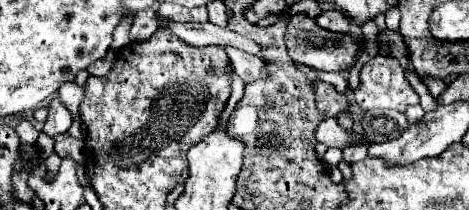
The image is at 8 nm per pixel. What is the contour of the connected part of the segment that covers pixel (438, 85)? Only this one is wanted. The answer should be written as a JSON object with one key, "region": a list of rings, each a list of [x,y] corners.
{"region":[[[418,77],[426,87],[428,87],[428,91],[432,93],[432,97],[438,97],[440,93],[442,93],[442,89],[446,89],[446,83],[442,81],[442,79],[432,79],[432,77]]]}

